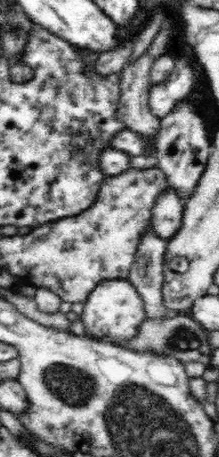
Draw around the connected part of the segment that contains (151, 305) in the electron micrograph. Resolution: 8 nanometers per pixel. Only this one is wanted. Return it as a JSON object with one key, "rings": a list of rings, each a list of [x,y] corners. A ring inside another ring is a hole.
{"rings":[[[153,228],[149,229],[140,240],[127,277],[144,299],[145,314],[149,319],[162,319],[172,314],[162,304],[166,248],[167,241],[157,237]]]}

